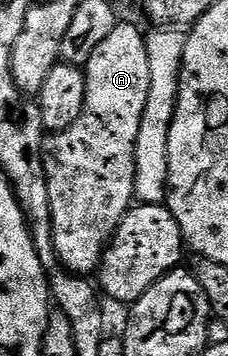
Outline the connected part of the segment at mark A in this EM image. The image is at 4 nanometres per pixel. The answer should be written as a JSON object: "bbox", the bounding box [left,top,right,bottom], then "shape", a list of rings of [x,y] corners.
{"bbox":[44,22,150,274],"shape":[[[117,22],[112,33],[99,44],[98,50],[94,50],[94,54],[88,60],[88,63],[83,65],[84,77],[86,78],[86,102],[82,106],[82,115],[78,118],[78,122],[74,122],[74,126],[70,126],[61,132],[45,135],[44,169],[50,186],[50,210],[54,222],[54,246],[61,265],[70,272],[92,274],[99,269],[100,259],[104,257],[104,251],[108,248],[109,242],[112,241],[112,236],[118,230],[118,226],[125,214],[128,213],[129,208],[133,207],[136,194],[134,190],[134,174],[136,173],[134,146],[138,142],[138,126],[142,126],[142,110],[146,110],[146,98],[150,95],[150,58],[146,54],[147,45],[148,42],[143,31],[140,33],[132,24]]]}

